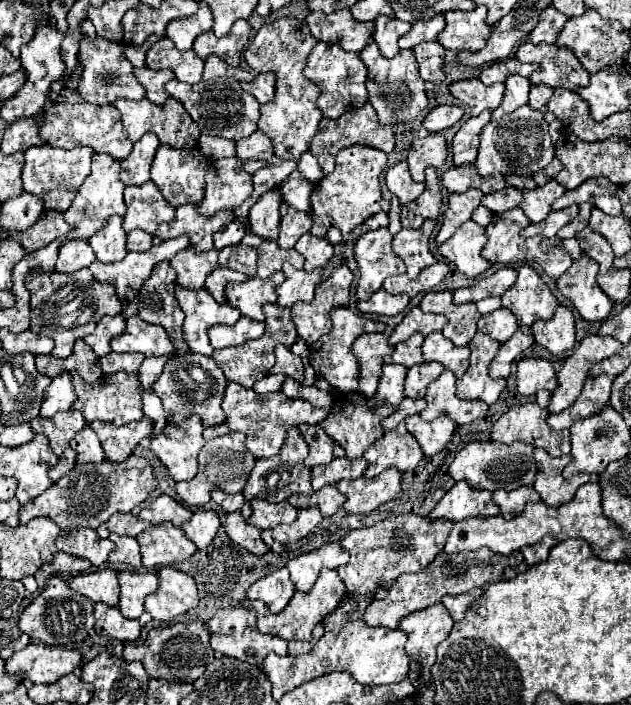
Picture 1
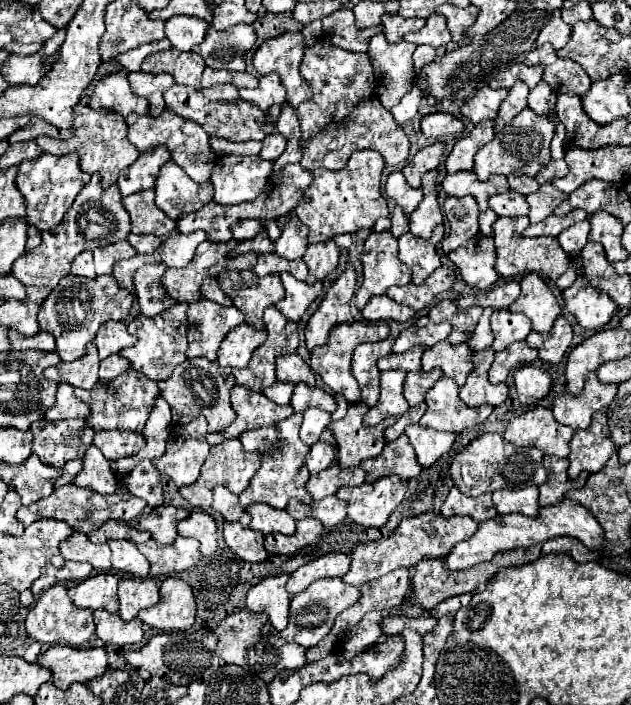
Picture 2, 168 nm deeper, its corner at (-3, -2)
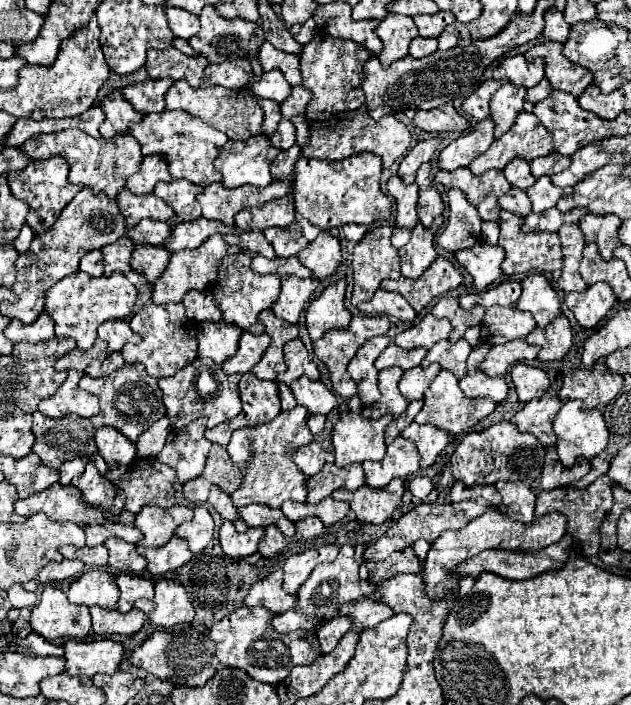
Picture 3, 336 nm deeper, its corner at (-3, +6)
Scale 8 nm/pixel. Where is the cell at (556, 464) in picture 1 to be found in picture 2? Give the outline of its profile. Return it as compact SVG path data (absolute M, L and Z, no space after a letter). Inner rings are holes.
M545 455L543 457L543 465L547 469L547 481L539 487L539 505L541 507L561 503L565 499L565 495L575 485L579 489L587 481L587 473L581 473L577 477L577 481L567 477L567 459L559 459L555 455Z

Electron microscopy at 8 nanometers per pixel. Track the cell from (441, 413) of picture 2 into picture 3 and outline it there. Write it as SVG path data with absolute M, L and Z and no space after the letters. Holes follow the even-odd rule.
M445 369L435 377L435 381L431 383L431 389L427 389L423 401L425 401L425 405L423 405L423 409L419 411L419 415L415 417L415 421L417 421L419 425L423 425L423 423L435 425L435 427L439 427L439 429L445 429L445 431L451 433L451 435L467 433L467 431L473 429L483 417L491 415L493 409L495 409L495 405L497 405L497 403L491 401L491 399L479 399L479 401L475 401L475 399L465 397L463 391L461 391L459 385L457 385L457 379L455 379L451 373L447 373Z

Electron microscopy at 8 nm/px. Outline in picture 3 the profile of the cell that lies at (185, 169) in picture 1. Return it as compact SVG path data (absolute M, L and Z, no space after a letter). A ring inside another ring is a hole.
M171 181L171 183L157 183L155 195L163 199L169 207L173 207L179 221L193 221L201 217L201 209L197 203L197 195L203 191L199 185L191 185L189 181Z

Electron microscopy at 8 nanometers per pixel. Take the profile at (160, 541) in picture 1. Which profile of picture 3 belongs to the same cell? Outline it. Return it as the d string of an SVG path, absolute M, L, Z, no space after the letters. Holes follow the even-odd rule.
M173 537L163 547L137 547L137 553L147 559L147 571L151 575L163 575L169 571L179 569L183 563L187 563L193 555L187 549L187 541Z

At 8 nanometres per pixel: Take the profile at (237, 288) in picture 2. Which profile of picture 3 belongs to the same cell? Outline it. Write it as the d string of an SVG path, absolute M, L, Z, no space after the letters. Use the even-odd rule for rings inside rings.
M235 253L227 255L219 267L219 279L213 287L213 297L223 313L225 323L233 323L243 331L259 335L265 331L265 325L257 321L257 315L263 309L271 309L281 291L281 279L277 275L259 275L251 271L251 255L249 253Z

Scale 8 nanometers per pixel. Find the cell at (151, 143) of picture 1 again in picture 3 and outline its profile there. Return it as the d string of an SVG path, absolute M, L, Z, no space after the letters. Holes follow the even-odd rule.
M151 155L151 157L145 157L141 163L141 169L127 179L127 189L135 195L149 195L159 181L165 181L165 183L171 181L167 161L163 161L163 157L159 155Z

